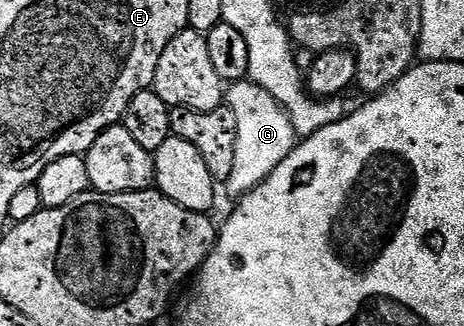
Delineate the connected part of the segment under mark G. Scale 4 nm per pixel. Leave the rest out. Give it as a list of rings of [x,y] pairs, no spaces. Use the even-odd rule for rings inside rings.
[[[250,79],[237,80],[227,89],[226,107],[238,122],[234,170],[230,170],[226,188],[233,198],[239,198],[274,174],[278,162],[296,149],[298,137],[284,107]]]

